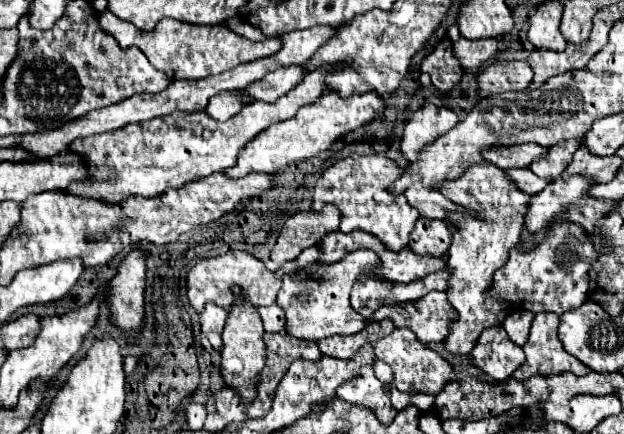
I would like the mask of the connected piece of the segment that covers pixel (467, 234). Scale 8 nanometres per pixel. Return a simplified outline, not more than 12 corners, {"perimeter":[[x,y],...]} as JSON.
{"perimeter":[[485,162],[439,184],[465,208],[447,298],[459,318],[441,342],[467,358],[513,302],[489,298],[519,242],[529,194]]}

